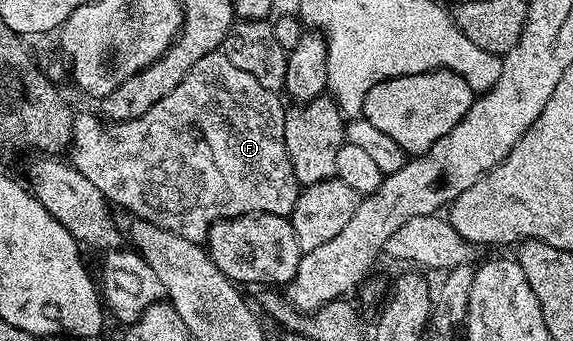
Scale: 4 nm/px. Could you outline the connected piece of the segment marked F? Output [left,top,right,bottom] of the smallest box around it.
[67,51,299,243]

